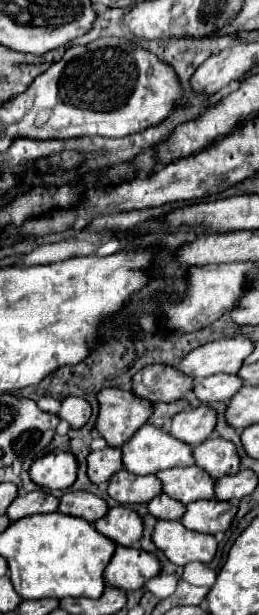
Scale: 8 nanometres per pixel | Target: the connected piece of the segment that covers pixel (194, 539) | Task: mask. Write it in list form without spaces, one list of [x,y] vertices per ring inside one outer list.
[[[158,521],[152,543],[176,565],[190,561],[208,563],[216,553],[216,539],[198,531],[188,531],[180,521]]]

